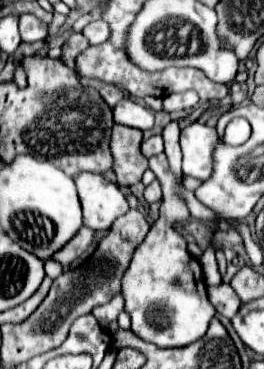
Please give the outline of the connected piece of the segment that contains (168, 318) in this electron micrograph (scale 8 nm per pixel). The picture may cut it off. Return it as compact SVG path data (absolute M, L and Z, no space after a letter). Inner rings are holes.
M166 154L152 156L150 170L156 174L164 192L160 218L152 224L146 240L134 252L130 268L122 278L122 296L136 336L160 348L182 348L206 334L216 310L206 296L200 262L188 252L188 242L174 230L174 222L186 222L190 218L188 206L180 196L182 178L170 170Z

